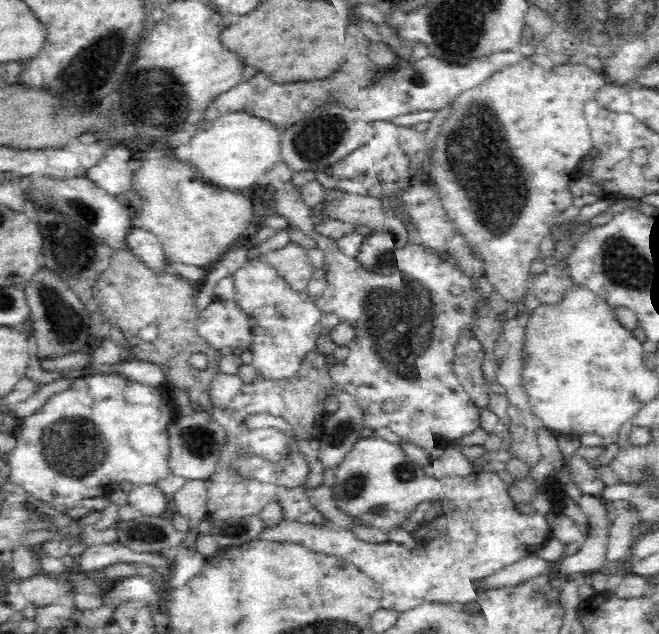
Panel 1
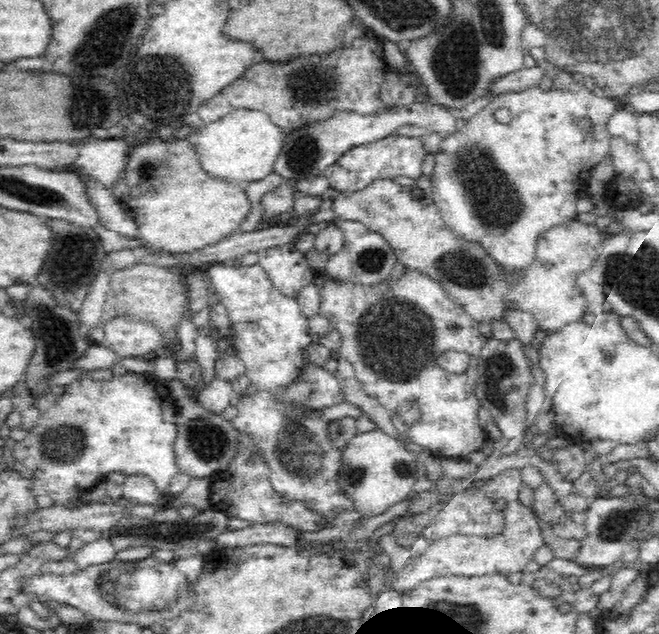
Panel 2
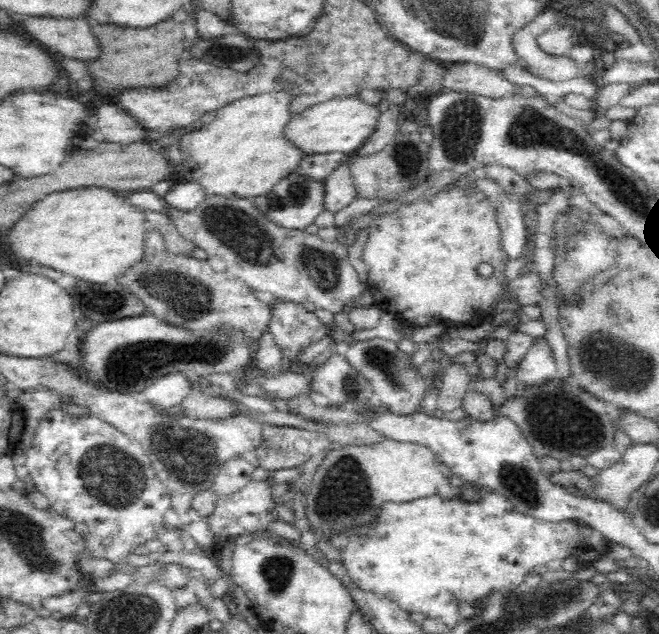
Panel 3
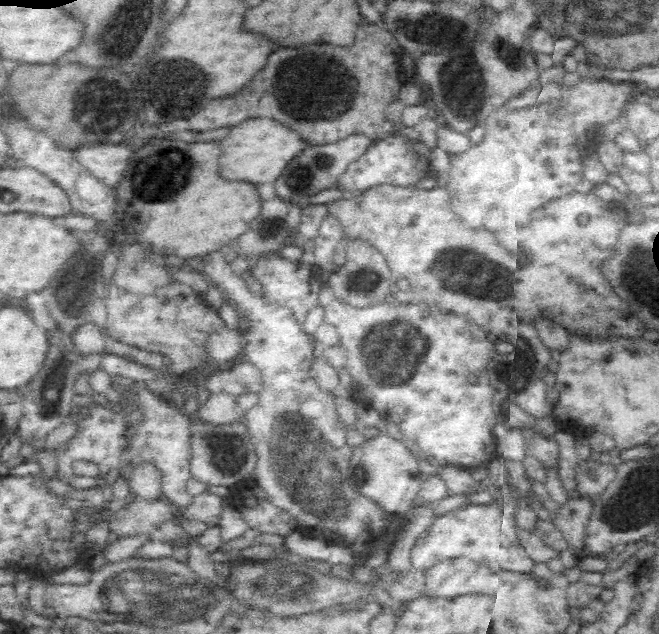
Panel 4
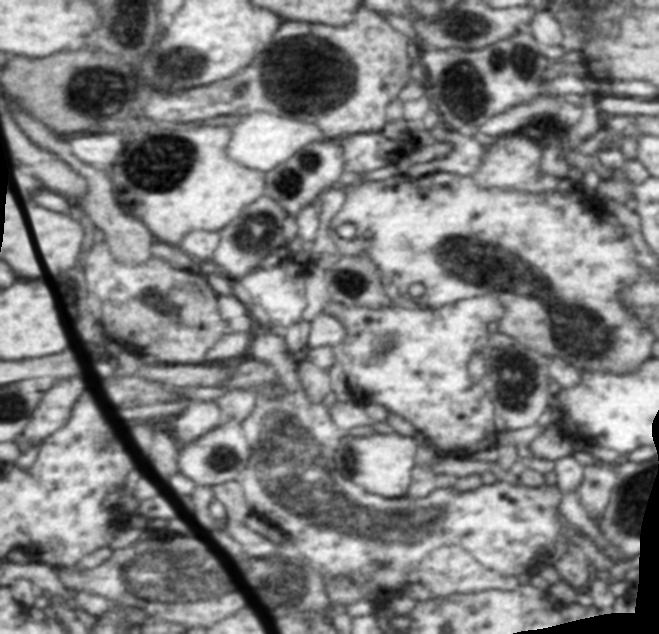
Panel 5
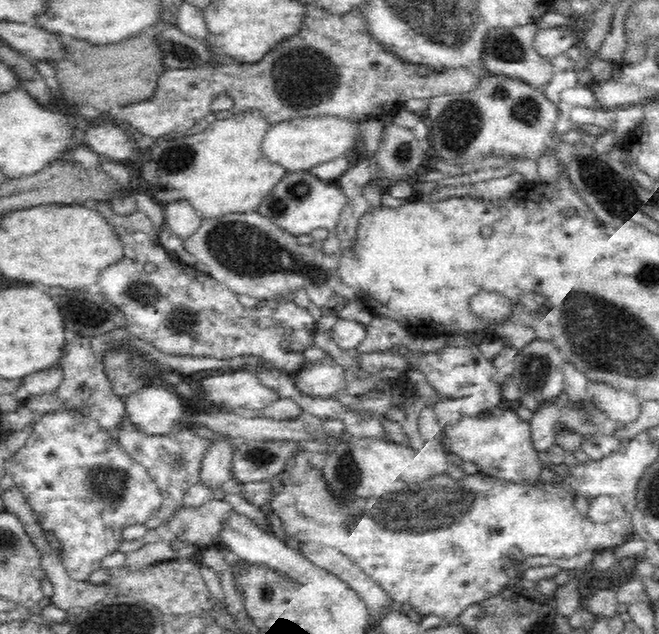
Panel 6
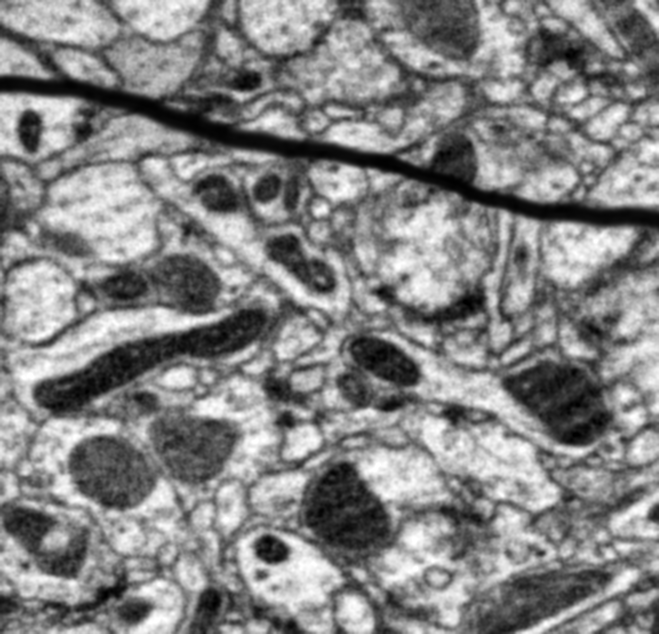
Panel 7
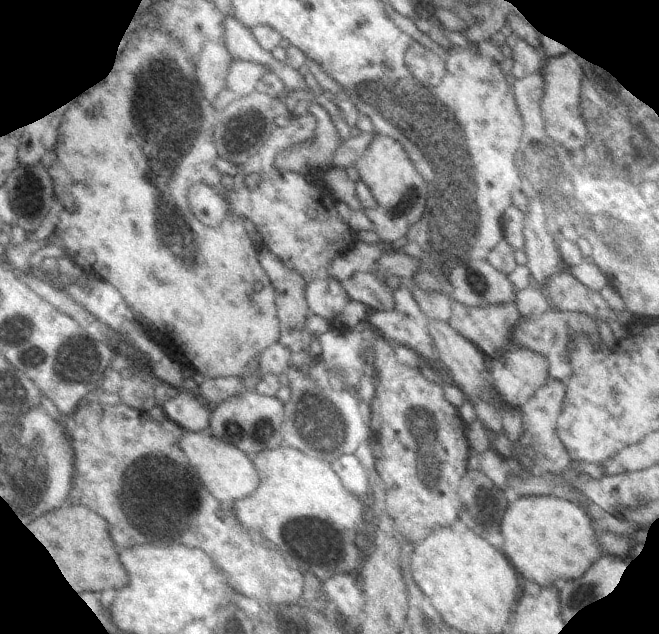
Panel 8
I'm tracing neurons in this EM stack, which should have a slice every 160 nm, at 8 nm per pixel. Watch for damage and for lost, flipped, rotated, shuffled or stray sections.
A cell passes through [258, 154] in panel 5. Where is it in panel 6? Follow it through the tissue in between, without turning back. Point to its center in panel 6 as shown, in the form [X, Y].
[297, 145]

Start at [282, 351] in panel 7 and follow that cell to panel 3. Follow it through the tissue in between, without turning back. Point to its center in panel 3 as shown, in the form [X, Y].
[294, 327]

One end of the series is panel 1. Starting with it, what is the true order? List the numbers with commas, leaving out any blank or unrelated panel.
1, 2, 4, 5, 8, 6, 3, 7

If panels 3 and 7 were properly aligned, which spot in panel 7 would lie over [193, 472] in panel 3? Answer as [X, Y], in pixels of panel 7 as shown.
[194, 468]

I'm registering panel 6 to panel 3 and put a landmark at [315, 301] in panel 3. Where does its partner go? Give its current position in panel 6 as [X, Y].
[307, 311]

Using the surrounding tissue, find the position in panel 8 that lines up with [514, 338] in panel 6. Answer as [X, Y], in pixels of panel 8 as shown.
[206, 169]

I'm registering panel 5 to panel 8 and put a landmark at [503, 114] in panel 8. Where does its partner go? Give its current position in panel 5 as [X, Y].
[343, 591]

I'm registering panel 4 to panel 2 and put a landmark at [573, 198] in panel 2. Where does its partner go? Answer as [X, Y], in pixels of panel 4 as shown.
[580, 177]

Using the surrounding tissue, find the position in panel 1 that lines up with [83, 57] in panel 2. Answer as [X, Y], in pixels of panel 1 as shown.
[91, 60]

